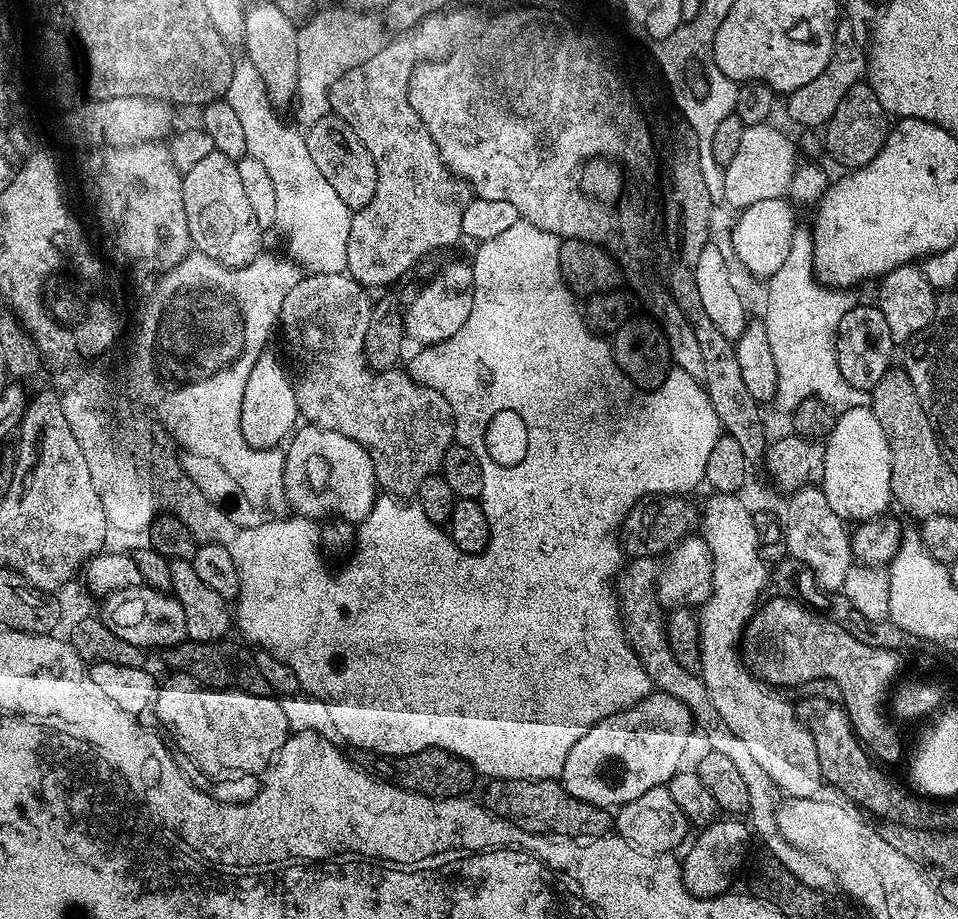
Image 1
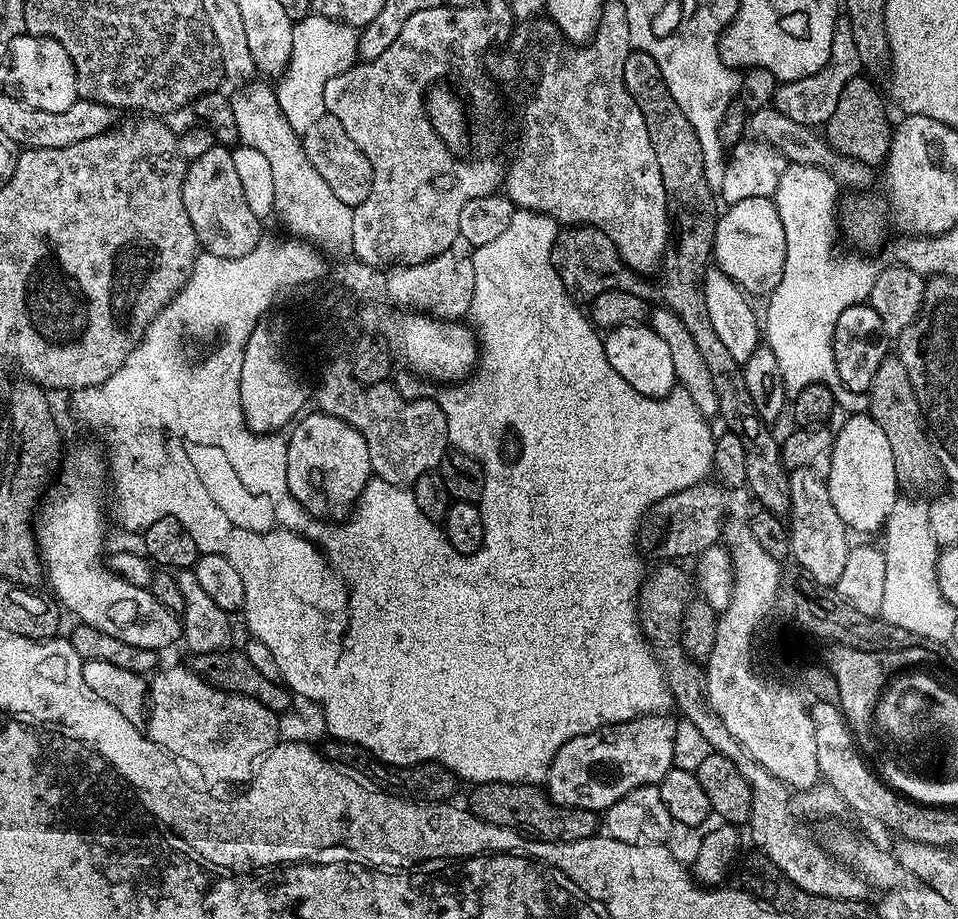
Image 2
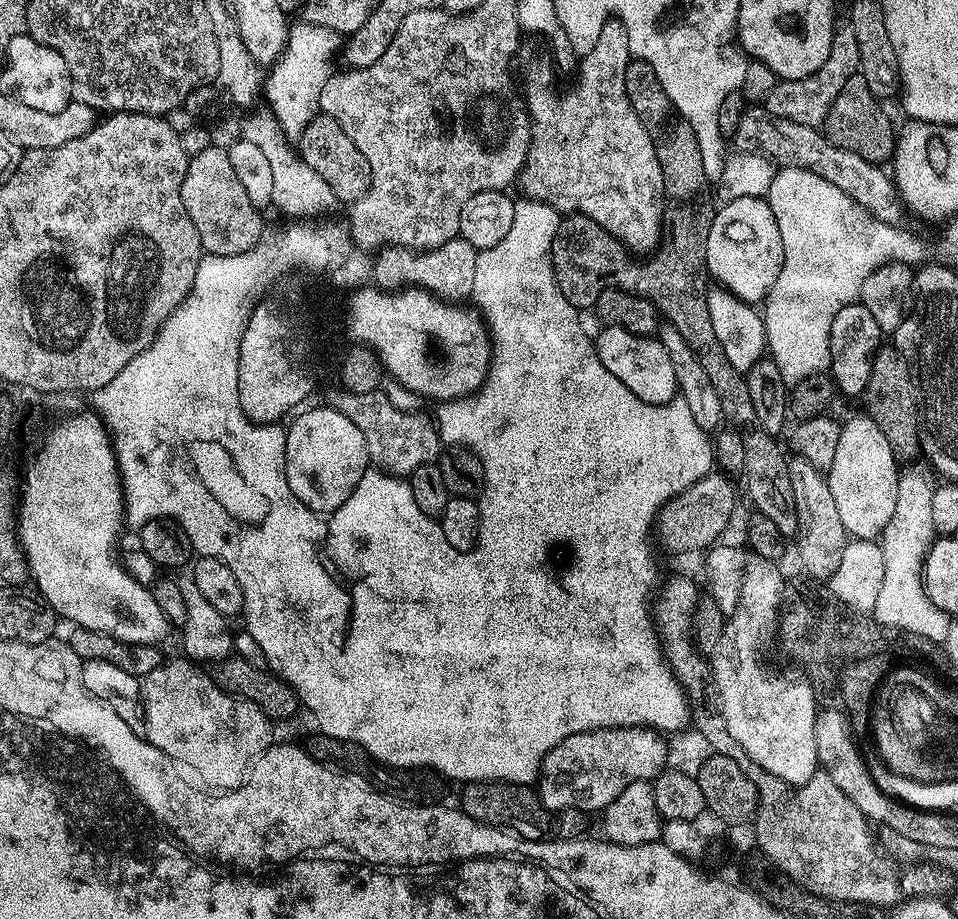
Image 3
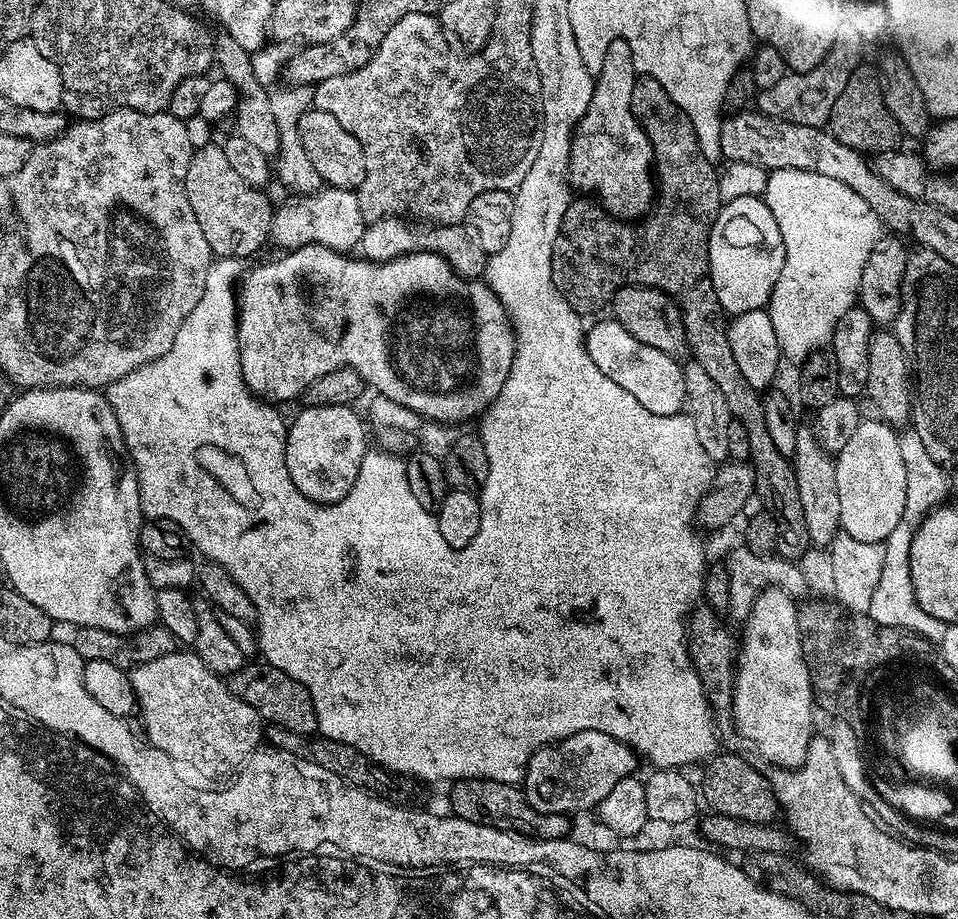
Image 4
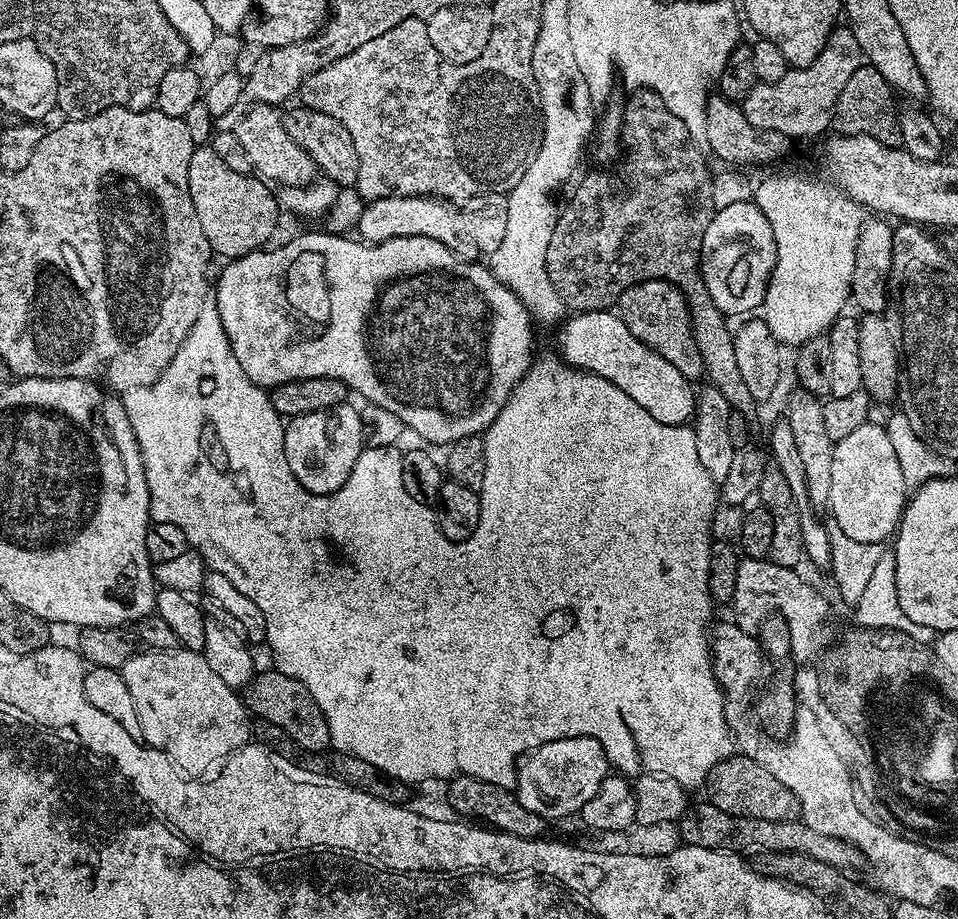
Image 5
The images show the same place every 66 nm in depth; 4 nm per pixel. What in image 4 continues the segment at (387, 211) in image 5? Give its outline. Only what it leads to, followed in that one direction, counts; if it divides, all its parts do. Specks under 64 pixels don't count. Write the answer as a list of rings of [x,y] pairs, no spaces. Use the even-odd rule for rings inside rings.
[[[385,216],[371,221],[365,227],[358,252],[365,260],[393,260],[396,256],[403,256],[405,252],[421,250],[437,252],[459,276],[480,278],[484,275],[486,253],[478,247],[460,224],[425,226],[423,223],[409,222],[399,216]],[[423,226],[428,228],[423,228]]]

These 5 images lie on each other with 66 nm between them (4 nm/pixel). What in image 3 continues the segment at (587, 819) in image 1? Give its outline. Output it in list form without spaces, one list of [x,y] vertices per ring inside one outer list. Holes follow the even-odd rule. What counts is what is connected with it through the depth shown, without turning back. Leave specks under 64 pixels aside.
[[[473,780],[465,783],[458,807],[470,818],[491,828],[511,830],[525,840],[574,840],[585,835],[585,813],[576,808],[550,812],[540,804],[540,797],[526,784],[504,784],[500,780]]]

